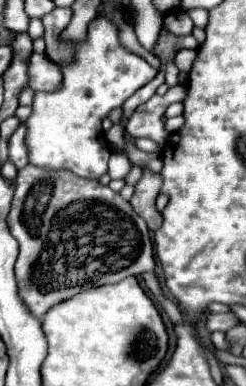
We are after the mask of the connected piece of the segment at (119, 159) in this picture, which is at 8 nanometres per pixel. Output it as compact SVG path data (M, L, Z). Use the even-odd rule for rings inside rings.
M115 153L113 157L111 157L111 161L109 161L109 175L111 175L111 179L125 179L127 177L127 173L131 171L131 161L129 161L129 157L125 157L125 153Z

